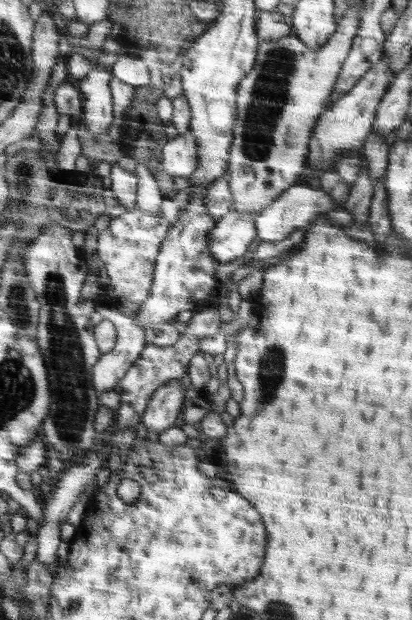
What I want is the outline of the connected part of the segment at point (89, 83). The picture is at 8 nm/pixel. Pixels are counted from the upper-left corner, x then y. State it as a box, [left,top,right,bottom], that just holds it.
[77,65,113,134]

